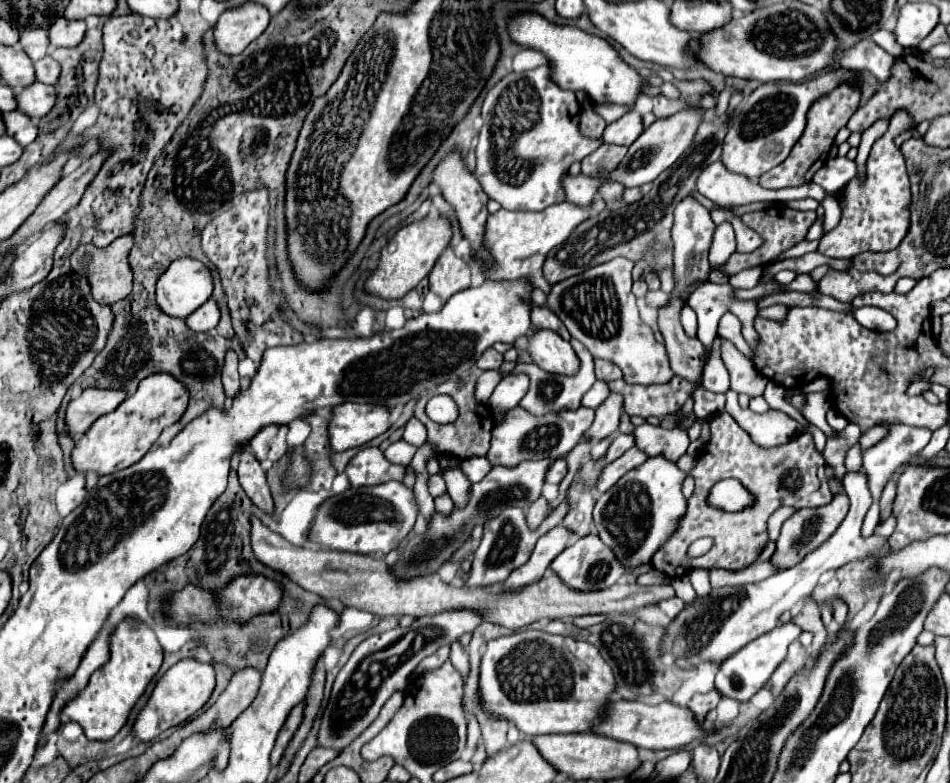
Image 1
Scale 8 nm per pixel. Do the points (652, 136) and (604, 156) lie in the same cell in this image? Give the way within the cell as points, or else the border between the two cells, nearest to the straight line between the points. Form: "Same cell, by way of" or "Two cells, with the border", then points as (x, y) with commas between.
Two cells, with the border (605, 177), (613, 169), (615, 169), (615, 167), (619, 166), (619, 163), (626, 157), (628, 148)

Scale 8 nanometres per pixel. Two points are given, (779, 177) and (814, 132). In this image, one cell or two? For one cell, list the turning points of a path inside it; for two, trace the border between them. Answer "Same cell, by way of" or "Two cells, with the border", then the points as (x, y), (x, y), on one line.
Same cell, by way of (801, 154)

